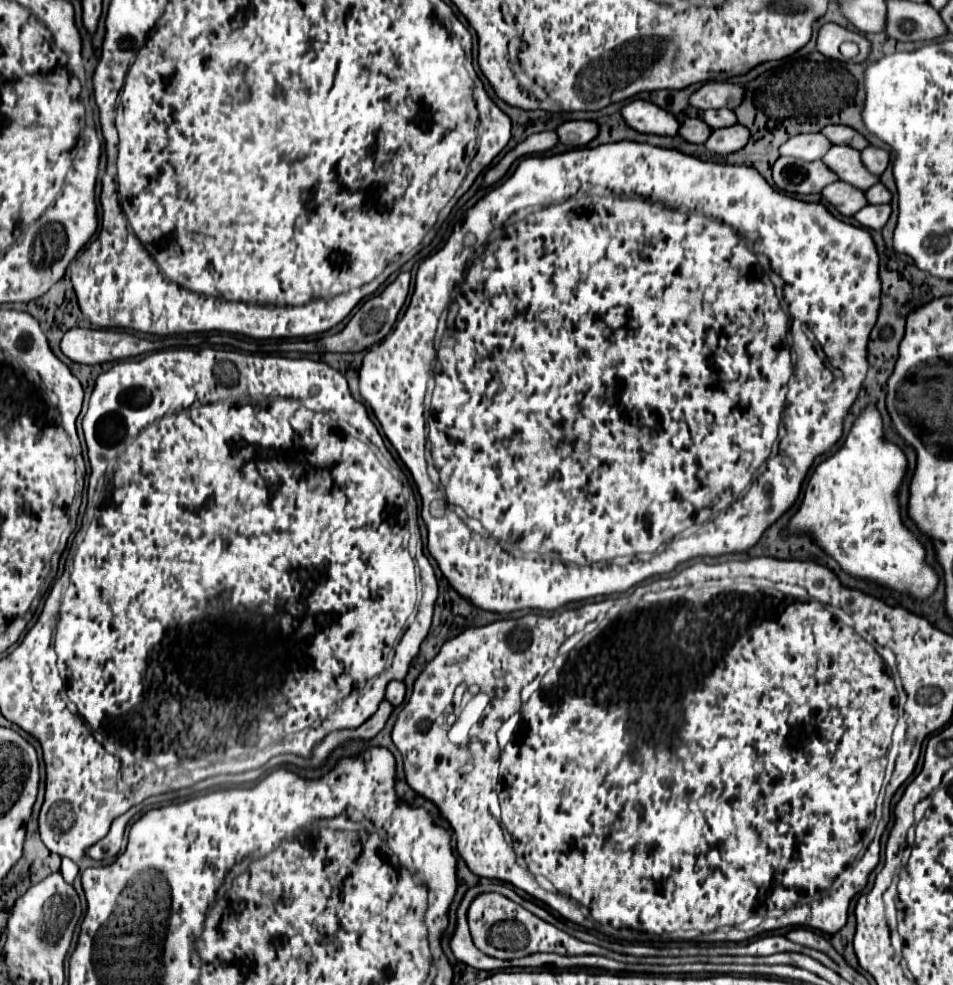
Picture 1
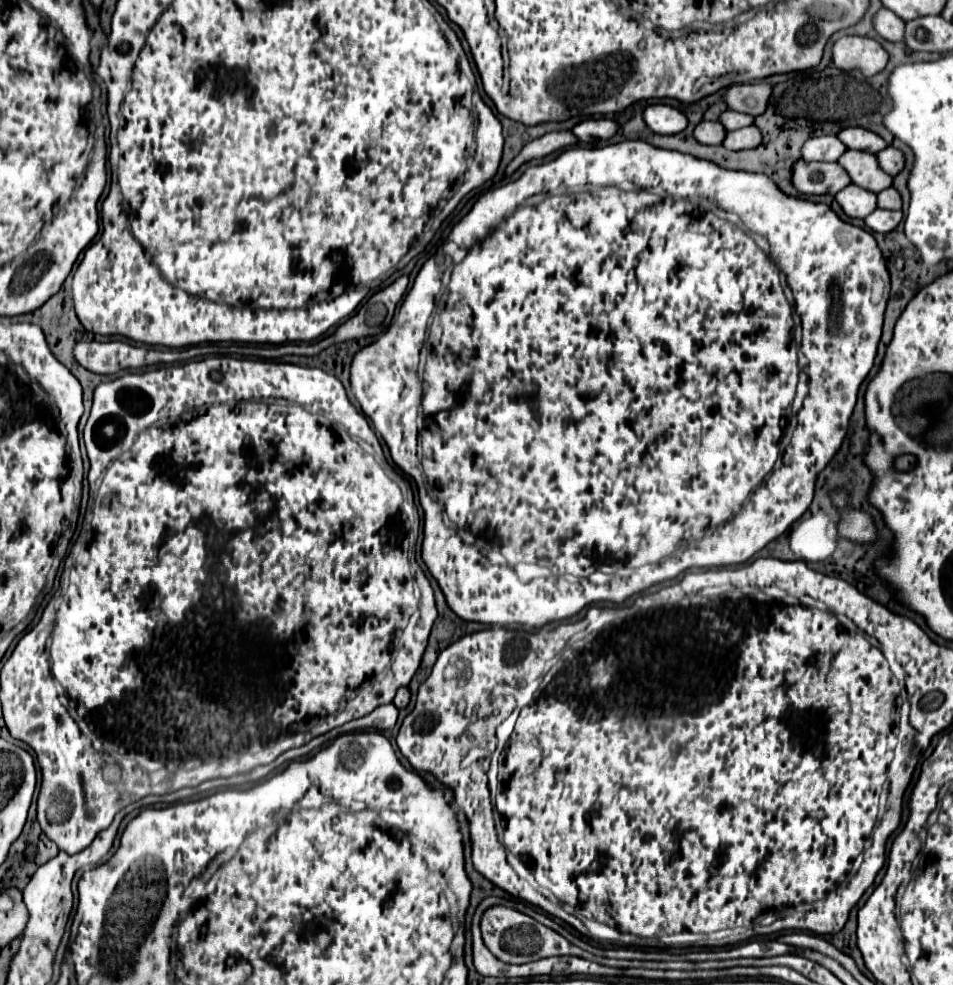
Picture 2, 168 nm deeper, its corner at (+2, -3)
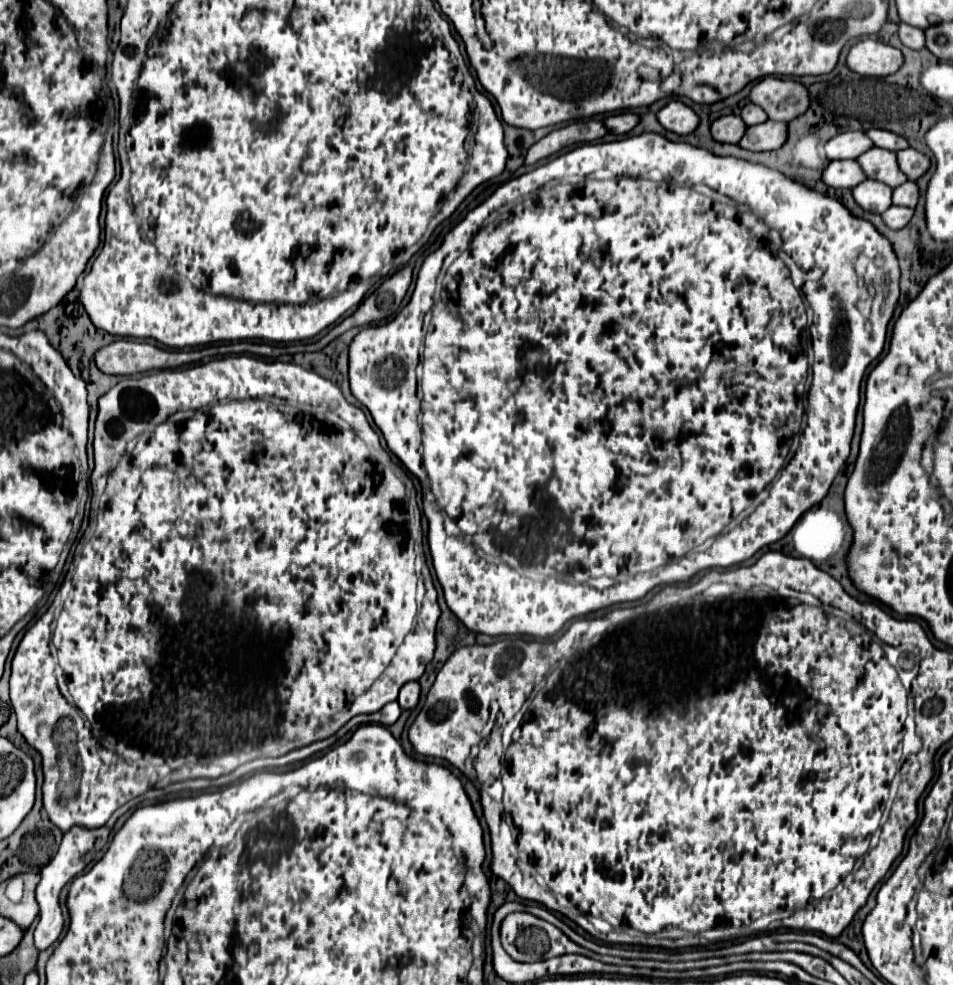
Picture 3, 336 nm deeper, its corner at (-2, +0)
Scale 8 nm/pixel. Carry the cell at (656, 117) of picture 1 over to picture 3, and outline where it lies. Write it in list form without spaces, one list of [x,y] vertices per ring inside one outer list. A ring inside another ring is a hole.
[[[674,100],[674,102],[668,102],[660,112],[658,112],[658,120],[660,124],[670,130],[670,132],[676,132],[676,134],[690,134],[696,130],[698,126],[698,116],[692,108],[688,108],[686,104]]]

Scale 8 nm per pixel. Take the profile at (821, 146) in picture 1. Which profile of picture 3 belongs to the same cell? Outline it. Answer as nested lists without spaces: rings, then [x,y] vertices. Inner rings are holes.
[[[844,132],[826,142],[828,160],[856,160],[860,154],[870,150],[874,144],[866,136],[866,132]]]

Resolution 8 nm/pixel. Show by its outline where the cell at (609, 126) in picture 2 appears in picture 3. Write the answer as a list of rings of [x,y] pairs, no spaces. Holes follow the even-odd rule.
[[[628,112],[628,114],[614,114],[614,116],[606,118],[604,124],[614,134],[628,134],[638,122],[640,122],[640,116]]]

